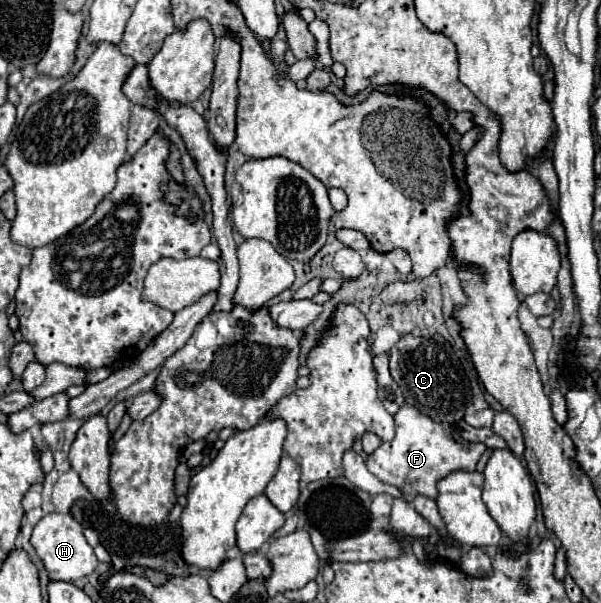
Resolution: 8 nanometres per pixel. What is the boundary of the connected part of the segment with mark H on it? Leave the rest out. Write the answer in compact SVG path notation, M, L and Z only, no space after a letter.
M60 512L46 514L34 526L30 544L34 546L36 554L40 556L40 560L44 564L50 580L66 580L66 582L72 582L76 578L90 576L94 572L94 568L98 566L98 558L96 558L92 546L86 542L84 534L82 534L80 522L76 522L72 518L72 514L60 514Z

